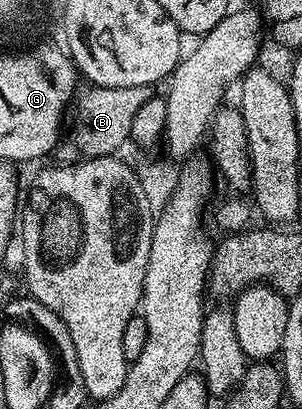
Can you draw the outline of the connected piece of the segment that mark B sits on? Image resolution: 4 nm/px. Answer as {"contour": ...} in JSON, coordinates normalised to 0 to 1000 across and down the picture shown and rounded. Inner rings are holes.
{"contour":[[[305,210],[275,230],[278,222],[248,252],[252,301],[238,308],[238,350],[225,350],[222,342],[202,345],[179,369],[182,384],[199,384],[189,389],[212,401],[384,377],[394,357],[434,340],[444,284],[457,284],[457,264],[470,264],[483,244],[507,240],[510,220],[497,210],[444,215]]]}

